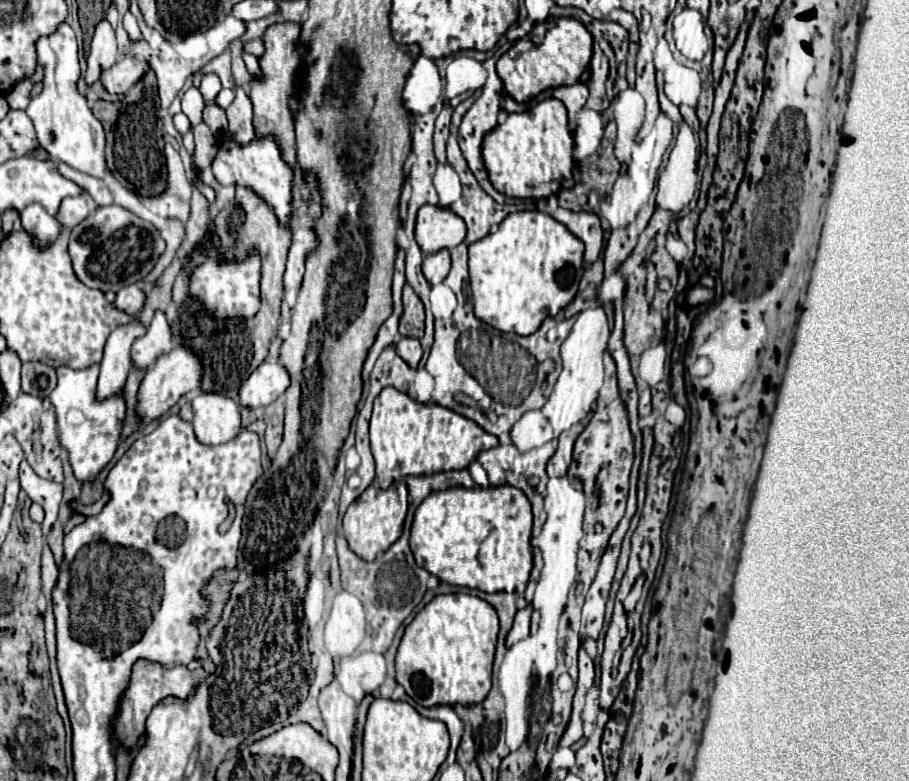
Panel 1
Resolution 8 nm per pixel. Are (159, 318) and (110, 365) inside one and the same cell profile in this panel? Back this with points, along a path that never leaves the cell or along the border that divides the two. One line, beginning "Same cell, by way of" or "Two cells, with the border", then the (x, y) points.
Two cells, with the border (134, 365), (130, 357), (130, 351), (132, 345), (135, 343), (135, 340), (146, 334), (147, 326)

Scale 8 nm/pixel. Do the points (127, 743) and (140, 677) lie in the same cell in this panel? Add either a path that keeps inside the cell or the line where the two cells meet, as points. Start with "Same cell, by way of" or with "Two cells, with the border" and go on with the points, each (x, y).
Same cell, by way of (134, 734)

